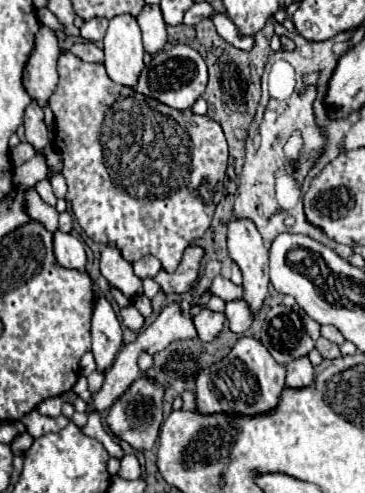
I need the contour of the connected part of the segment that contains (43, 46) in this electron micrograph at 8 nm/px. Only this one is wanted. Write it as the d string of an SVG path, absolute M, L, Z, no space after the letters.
M40 25L34 49L24 65L24 87L30 93L30 97L34 97L40 103L40 107L48 103L52 91L56 89L58 57L60 57L60 47L56 33L50 27Z

